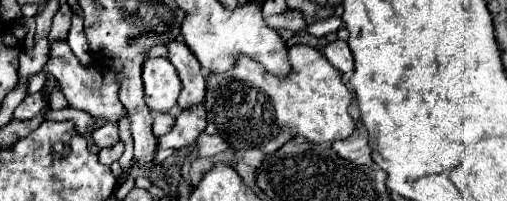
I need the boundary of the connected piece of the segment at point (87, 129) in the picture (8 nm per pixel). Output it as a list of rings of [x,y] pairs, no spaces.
[[[72,107],[61,110],[47,111],[47,120],[52,121],[74,121],[79,133],[91,144],[91,137],[95,129],[93,129],[94,118],[87,112],[74,109]]]

